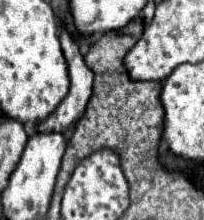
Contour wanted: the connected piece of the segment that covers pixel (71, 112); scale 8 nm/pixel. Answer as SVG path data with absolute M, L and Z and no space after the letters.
M64 30L62 38L62 52L68 62L68 74L70 74L70 92L68 96L60 102L60 106L44 120L34 126L36 132L50 134L50 132L66 132L72 128L84 114L86 104L92 96L92 70L84 64L84 58L70 38L70 34Z

